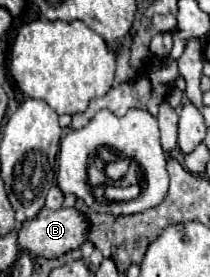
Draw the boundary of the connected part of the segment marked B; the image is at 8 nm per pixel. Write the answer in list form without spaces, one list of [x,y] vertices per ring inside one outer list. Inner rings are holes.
[[[41,208],[41,212],[33,220],[25,220],[21,224],[21,230],[17,234],[17,246],[19,250],[29,252],[33,256],[59,258],[67,250],[79,248],[85,242],[83,230],[87,230],[87,222],[83,222],[83,214],[77,212],[75,208],[59,208],[59,210]]]

